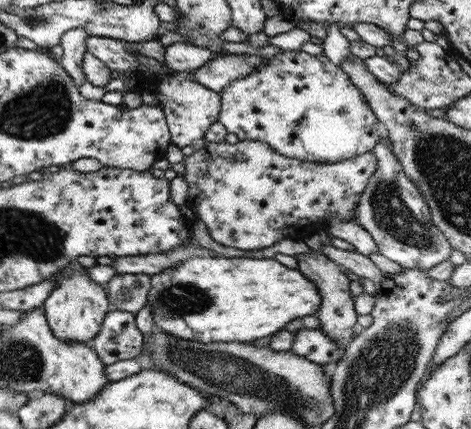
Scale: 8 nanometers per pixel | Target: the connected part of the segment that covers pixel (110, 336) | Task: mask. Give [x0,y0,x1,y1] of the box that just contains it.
[88,310,143,366]

